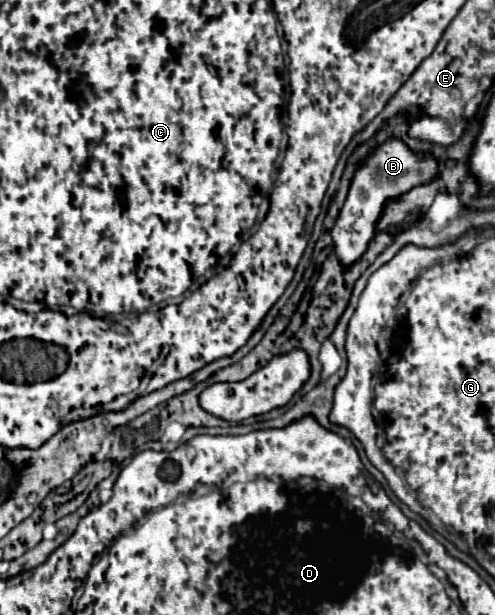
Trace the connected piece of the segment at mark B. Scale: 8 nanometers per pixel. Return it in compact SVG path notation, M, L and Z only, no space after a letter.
M391 139L381 147L377 147L355 173L347 201L331 229L339 261L343 261L343 265L351 265L351 261L357 261L361 257L363 249L367 249L371 233L375 231L379 209L383 209L383 201L387 201L387 197L395 197L395 193L405 193L407 189L411 189L411 185L431 181L435 179L435 175L437 175L437 161L429 157L417 157L399 139Z

